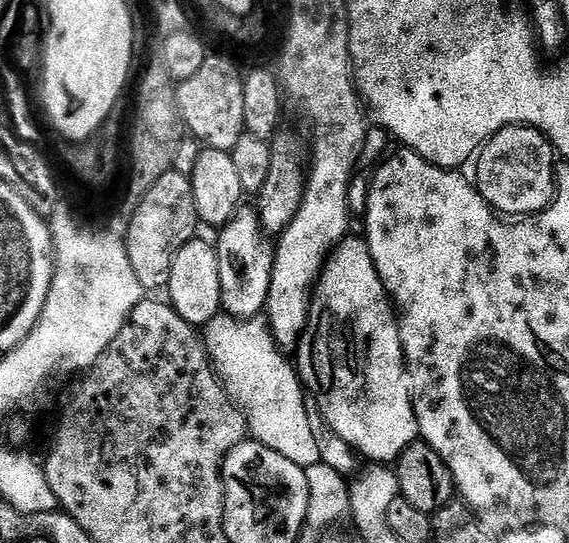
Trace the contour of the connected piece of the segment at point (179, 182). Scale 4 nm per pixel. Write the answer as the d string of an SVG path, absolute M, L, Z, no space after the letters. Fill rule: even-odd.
M170 171L159 175L159 179L155 179L147 195L143 195L139 207L135 207L135 215L128 218L127 224L129 224L129 230L124 230L123 240L127 247L127 255L131 259L131 268L135 270L135 279L139 279L142 290L164 290L171 279L171 267L175 263L175 255L179 255L183 246L198 236L199 218L190 174Z

